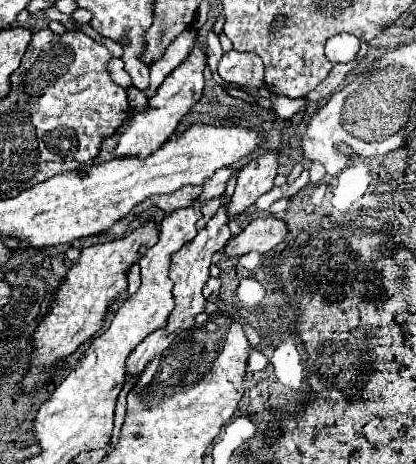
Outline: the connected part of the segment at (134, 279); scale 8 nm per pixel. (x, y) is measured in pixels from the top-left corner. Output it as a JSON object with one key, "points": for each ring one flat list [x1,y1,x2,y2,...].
{"points":[[133,264,133,266,129,268,129,272,127,272,127,282,129,282,127,292,129,292,129,294,133,294,133,292,139,288,139,284,141,284,141,276,139,276,139,264]]}

